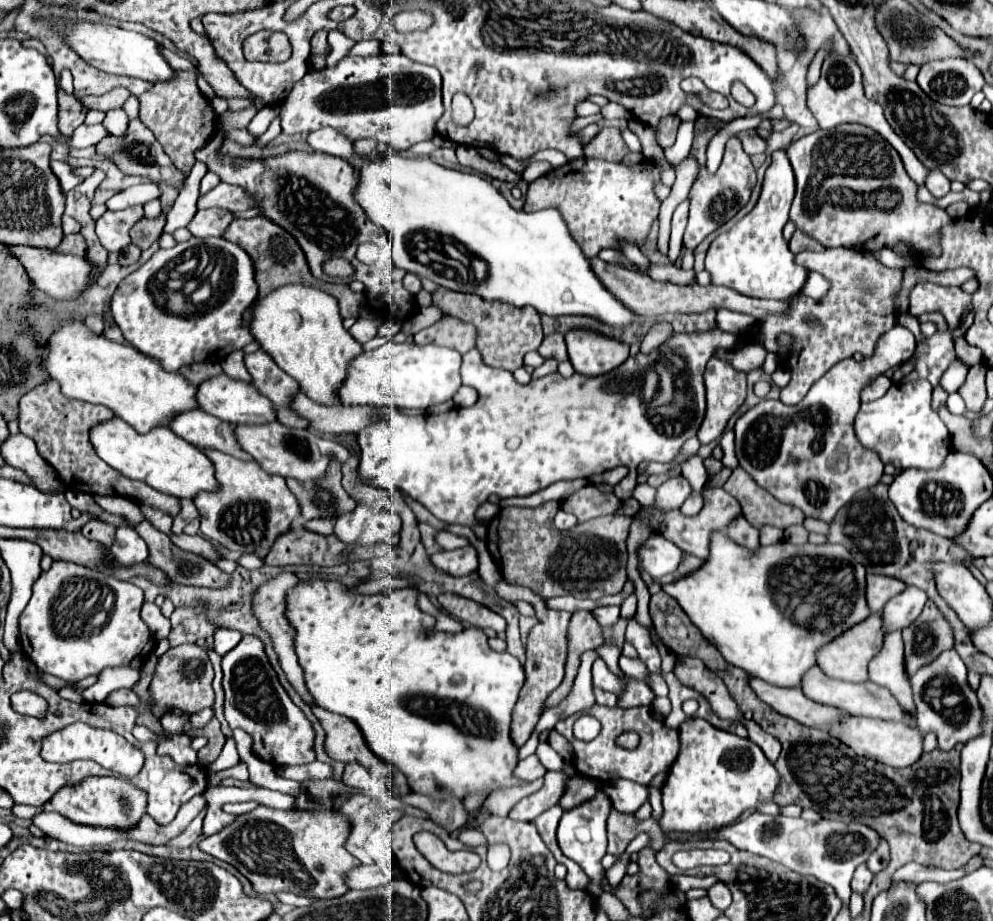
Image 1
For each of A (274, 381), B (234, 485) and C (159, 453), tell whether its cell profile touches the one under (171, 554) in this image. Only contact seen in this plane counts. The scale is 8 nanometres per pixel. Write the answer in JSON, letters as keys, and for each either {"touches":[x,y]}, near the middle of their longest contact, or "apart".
{"A":"apart","B":"apart","C":"apart"}

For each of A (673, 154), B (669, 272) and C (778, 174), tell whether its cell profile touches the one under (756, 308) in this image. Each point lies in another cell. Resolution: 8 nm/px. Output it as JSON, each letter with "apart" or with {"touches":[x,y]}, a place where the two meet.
{"A":"apart","B":{"touches":[662,281]},"C":{"touches":[746,295]}}

